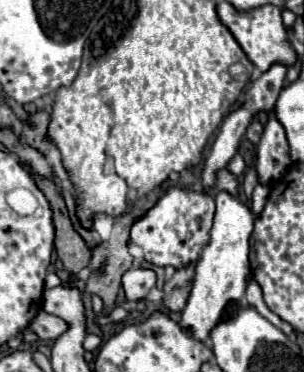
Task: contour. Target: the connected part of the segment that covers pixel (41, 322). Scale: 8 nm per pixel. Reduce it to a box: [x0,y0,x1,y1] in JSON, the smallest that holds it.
[29,311,69,341]

